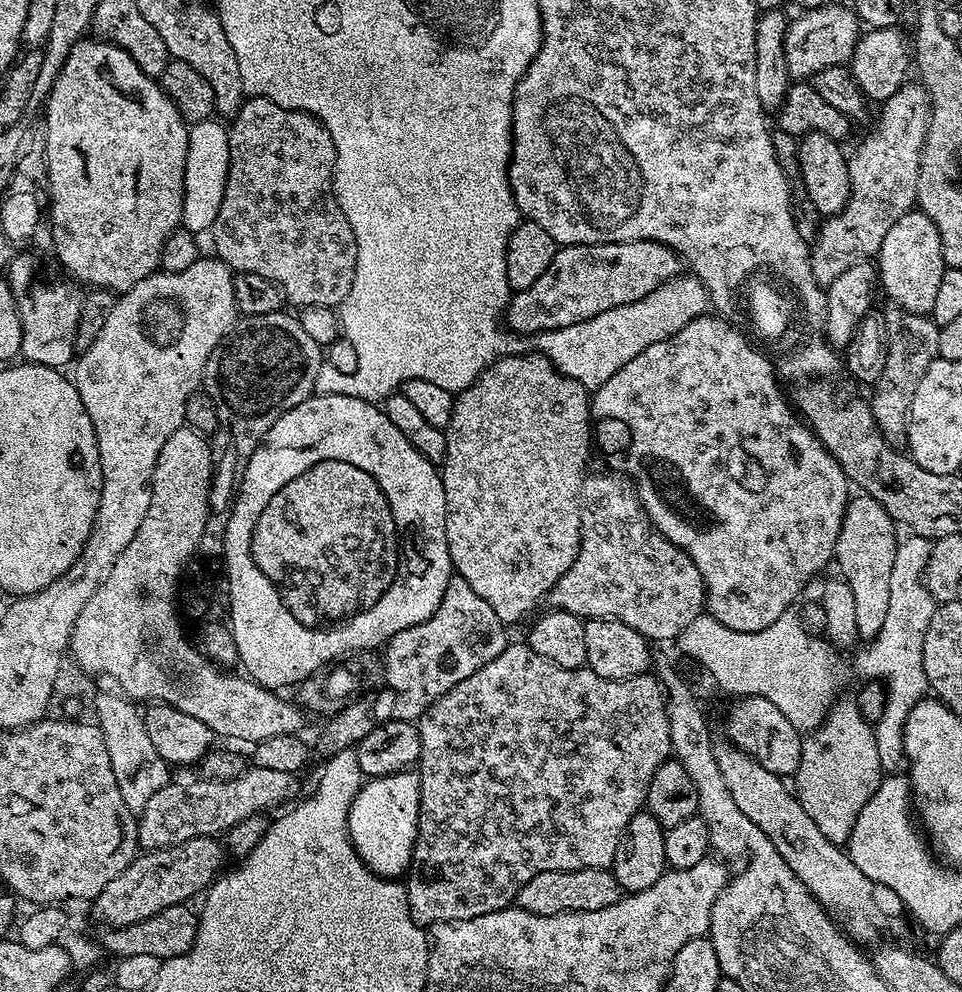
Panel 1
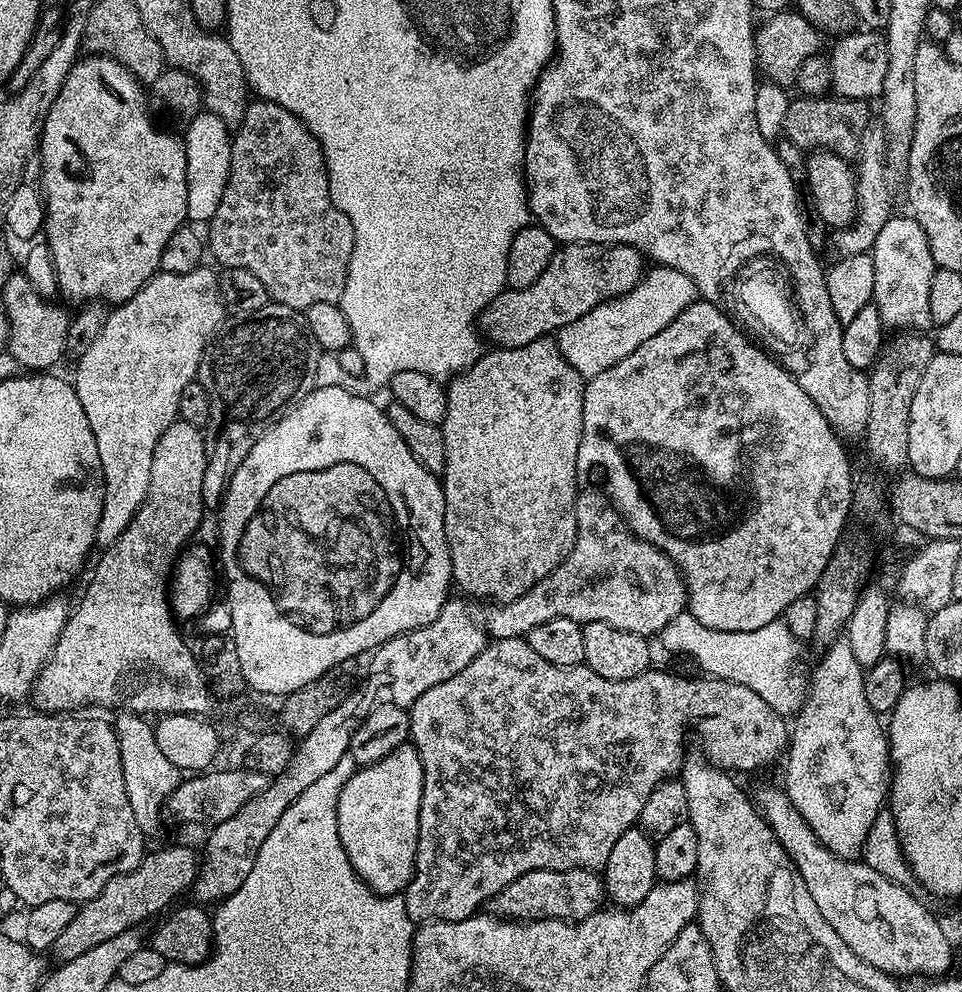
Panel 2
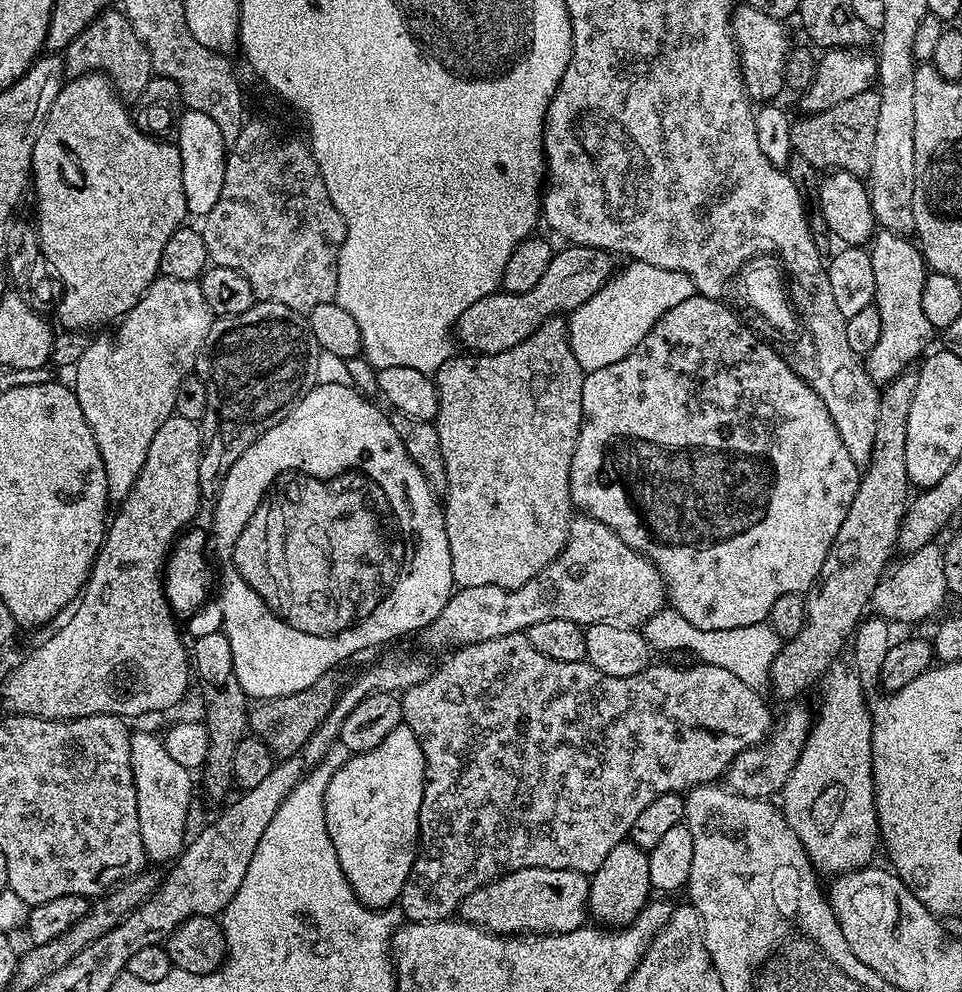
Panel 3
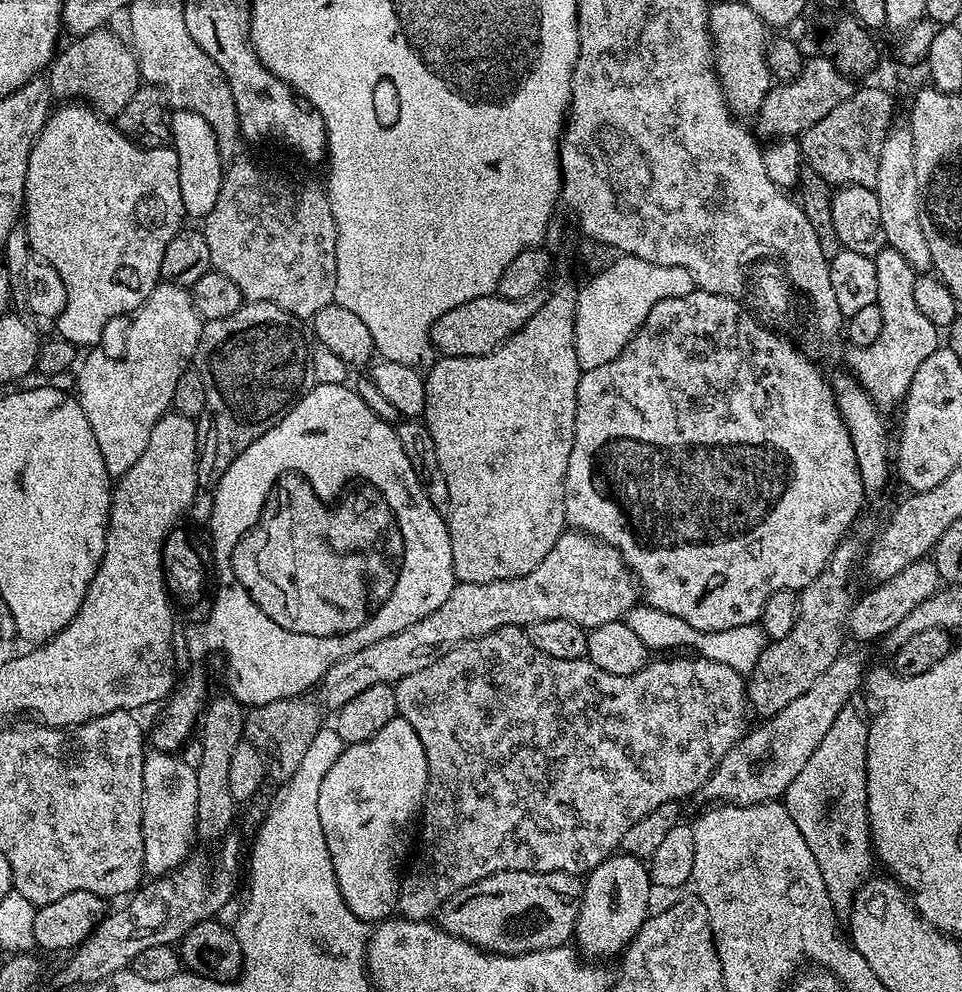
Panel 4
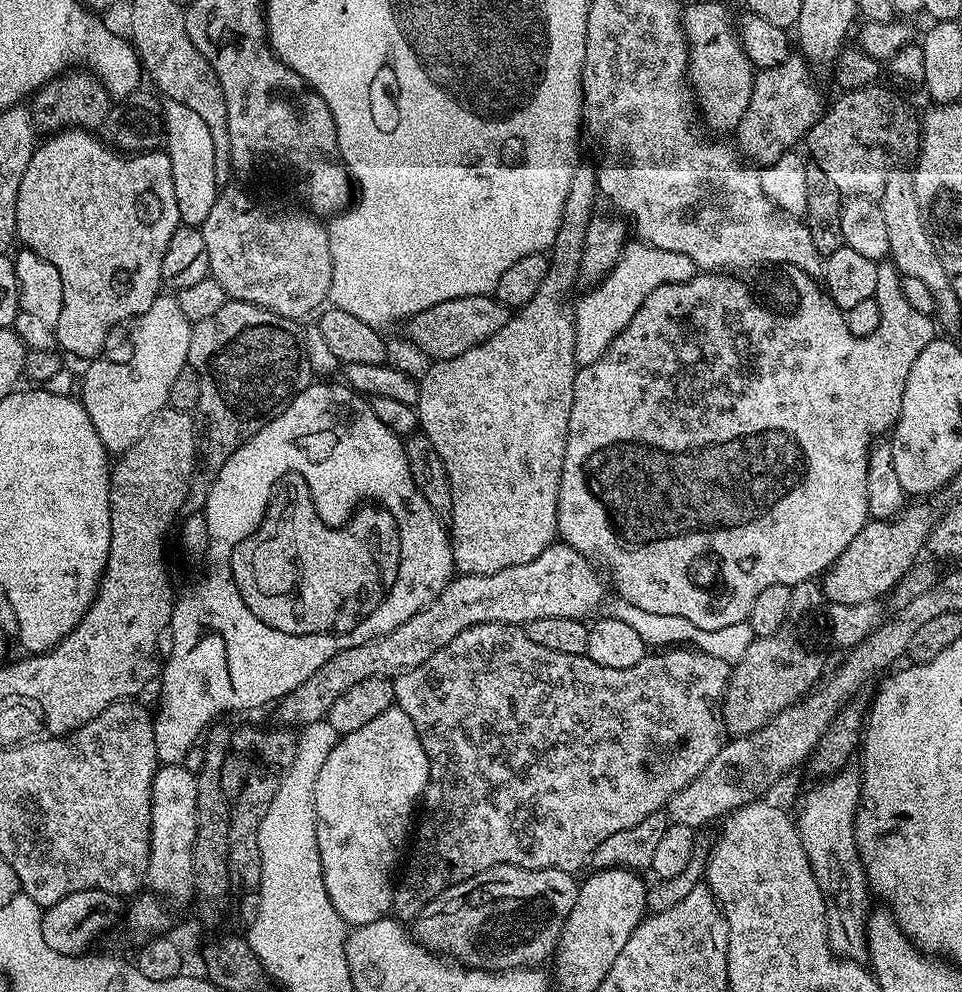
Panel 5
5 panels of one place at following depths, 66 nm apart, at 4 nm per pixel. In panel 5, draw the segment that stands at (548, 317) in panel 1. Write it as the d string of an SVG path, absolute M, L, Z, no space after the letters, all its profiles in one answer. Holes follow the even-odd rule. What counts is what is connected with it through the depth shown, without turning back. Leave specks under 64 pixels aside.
M491 295L467 296L450 298L446 302L438 302L438 306L430 306L430 310L422 310L422 314L412 317L407 328L413 342L426 355L432 356L428 358L437 361L466 354L466 350L474 350L474 346L486 342L486 338L494 338L494 334L506 326L509 318L509 309Z

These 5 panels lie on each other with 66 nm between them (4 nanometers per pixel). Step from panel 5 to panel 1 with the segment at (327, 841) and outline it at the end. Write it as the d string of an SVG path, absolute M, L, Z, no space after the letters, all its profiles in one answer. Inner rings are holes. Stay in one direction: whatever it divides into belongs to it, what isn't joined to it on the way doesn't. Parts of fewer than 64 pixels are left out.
M405 770L389 776L373 776L360 785L358 794L348 807L348 839L360 855L360 863L379 876L400 878L412 866L412 855L416 845L416 831L420 817L420 778L415 771Z

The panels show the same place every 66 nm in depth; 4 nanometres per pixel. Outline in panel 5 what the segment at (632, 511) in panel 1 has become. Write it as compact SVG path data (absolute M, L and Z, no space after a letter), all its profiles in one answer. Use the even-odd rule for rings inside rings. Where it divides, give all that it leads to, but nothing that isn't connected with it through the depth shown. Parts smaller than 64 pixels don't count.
M554 542L549 548L542 550L542 554L538 554L538 558L534 558L534 562L526 562L522 566L510 566L506 570L498 570L498 574L457 575L448 581L448 585L442 590L442 594L438 594L438 598L433 604L428 604L421 612L414 614L414 618L406 618L406 622L402 622L402 626L390 630L390 634L382 634L370 642L362 642L362 646L350 646L346 650L334 654L334 658L330 658L330 662L326 662L318 670L314 670L314 674L310 674L310 678L306 678L306 682L302 682L302 686L290 690L290 694L286 694L275 705L276 716L280 719L277 721L283 727L299 730L306 727L307 724L323 720L327 717L330 706L334 706L334 701L342 694L346 694L346 690L350 690L350 686L375 676L395 678L414 666L422 666L422 662L426 662L426 658L430 658L430 654L442 650L442 646L446 646L446 642L458 638L458 634L462 634L462 630L466 630L470 626L479 624L518 624L523 626L534 622L534 618L574 618L587 621L593 615L591 612L600 603L601 607L606 600L606 595L604 596L605 577L603 575L600 577L596 571L598 571L597 565L587 556L574 550L569 544Z

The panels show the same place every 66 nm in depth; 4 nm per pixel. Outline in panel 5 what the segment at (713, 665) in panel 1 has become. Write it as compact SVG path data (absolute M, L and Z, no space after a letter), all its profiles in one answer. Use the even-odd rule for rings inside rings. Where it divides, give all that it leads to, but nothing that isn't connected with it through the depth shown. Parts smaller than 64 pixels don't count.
M619 598L607 601L606 612L607 615L626 622L626 626L631 626L641 636L645 646L652 647L653 644L653 649L656 650L664 650L669 646L691 646L697 652L705 652L714 658L735 662L746 654L746 650L756 639L754 630L746 622L722 626L722 630L702 630L702 626L694 626L694 622L686 622L686 618L674 618L674 614L650 614L650 610L642 610Z

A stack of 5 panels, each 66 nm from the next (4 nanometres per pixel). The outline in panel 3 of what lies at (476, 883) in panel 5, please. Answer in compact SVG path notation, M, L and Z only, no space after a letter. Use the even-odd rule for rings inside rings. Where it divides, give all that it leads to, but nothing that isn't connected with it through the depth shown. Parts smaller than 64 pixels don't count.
M523 868L507 872L466 897L459 906L458 916L498 936L549 936L551 932L569 932L581 927L589 915L589 883L585 873L574 870Z

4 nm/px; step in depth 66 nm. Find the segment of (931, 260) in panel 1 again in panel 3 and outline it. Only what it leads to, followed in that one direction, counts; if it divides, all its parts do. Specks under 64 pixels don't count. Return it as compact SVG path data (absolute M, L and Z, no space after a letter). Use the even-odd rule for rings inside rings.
M887 230L879 233L879 240L878 283L874 303L880 309L882 338L878 338L878 346L874 346L874 350L870 350L866 357L866 367L870 378L877 385L883 386L909 371L929 351L928 343L934 336L934 330L926 319L926 313L922 311L922 286L930 269L924 263L924 255L921 254L917 241Z

